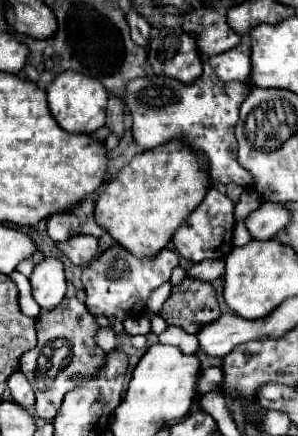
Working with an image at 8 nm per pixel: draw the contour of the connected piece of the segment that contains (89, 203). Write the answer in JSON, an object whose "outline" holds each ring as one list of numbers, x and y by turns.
{"outline":[[97,193,81,199,71,211,61,211,53,215,47,223,49,237,55,243,59,243,69,239,71,235,93,235,93,237,105,235,105,229,93,217,95,201,97,201]]}

